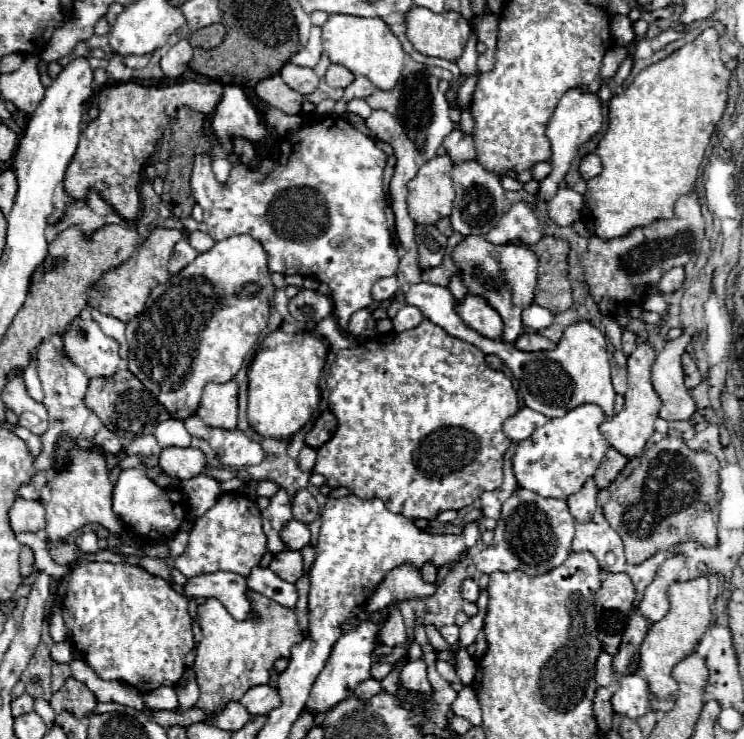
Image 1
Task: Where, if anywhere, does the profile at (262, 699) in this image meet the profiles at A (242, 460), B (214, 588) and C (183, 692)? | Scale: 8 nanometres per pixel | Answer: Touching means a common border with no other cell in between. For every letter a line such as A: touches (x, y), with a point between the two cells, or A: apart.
A: apart
B: apart
C: apart

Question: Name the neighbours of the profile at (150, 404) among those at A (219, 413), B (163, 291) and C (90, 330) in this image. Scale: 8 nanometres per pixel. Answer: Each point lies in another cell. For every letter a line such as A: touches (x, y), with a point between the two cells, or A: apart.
A: apart
B: touches (149, 390)
C: touches (106, 376)

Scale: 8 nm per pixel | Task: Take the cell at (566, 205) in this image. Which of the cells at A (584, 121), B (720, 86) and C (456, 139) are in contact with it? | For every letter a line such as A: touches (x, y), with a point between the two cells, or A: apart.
A: touches (552, 198)
B: touches (582, 206)
C: apart

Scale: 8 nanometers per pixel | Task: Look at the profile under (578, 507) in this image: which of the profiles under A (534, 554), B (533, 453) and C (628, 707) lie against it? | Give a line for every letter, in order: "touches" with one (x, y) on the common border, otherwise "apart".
A: touches (570, 510)
B: touches (579, 489)
C: apart

